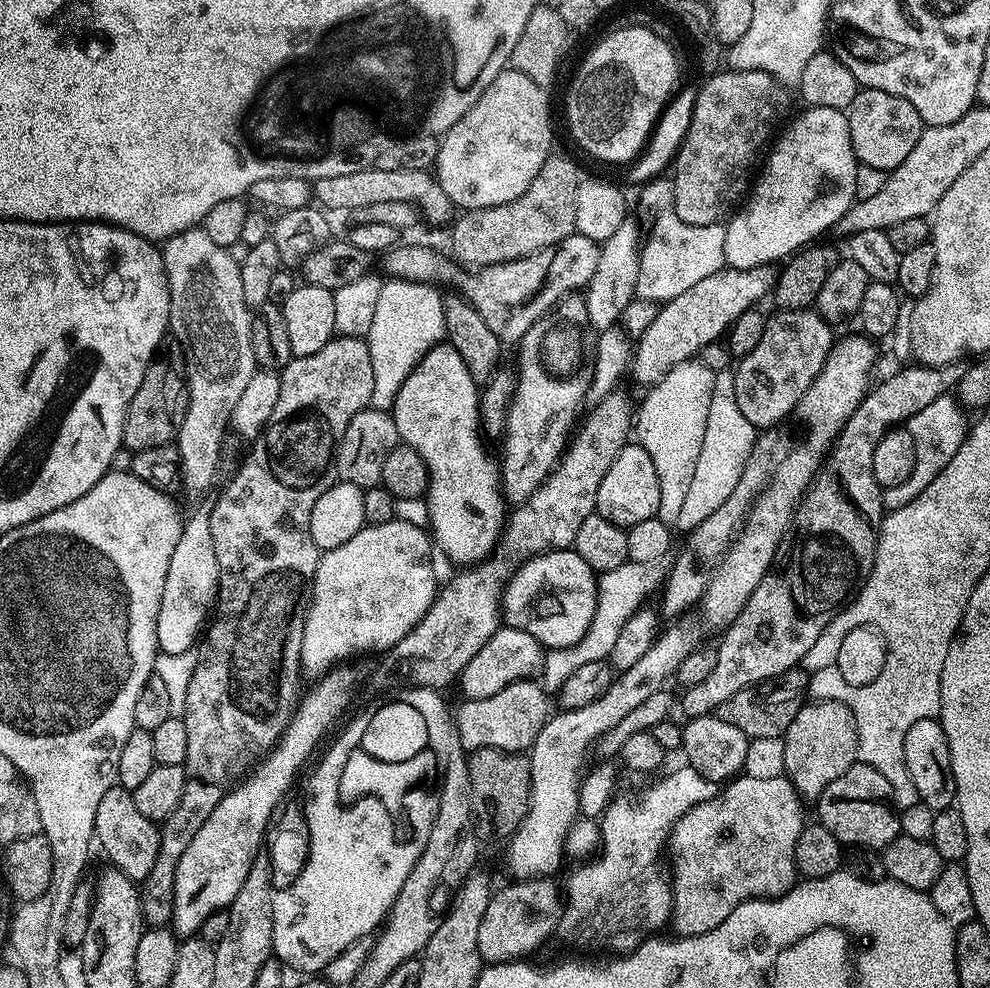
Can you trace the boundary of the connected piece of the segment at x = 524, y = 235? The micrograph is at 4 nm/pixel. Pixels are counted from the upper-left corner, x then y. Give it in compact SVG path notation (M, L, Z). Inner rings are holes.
M549 154L546 162L542 162L542 170L538 170L534 182L530 182L530 186L526 186L526 190L522 190L514 202L464 210L455 217L451 225L450 251L455 263L461 266L469 264L472 270L490 268L495 264L529 256L543 248L553 248L576 232L574 194L578 194L582 173L576 169L570 157L556 155Z

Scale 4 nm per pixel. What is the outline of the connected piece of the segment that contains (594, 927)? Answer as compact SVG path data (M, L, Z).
M681 766L673 770L669 776L661 775L660 781L657 784L652 784L649 788L644 788L636 797L632 796L620 796L621 794L613 795L612 803L609 804L605 810L603 816L599 817L598 823L600 825L600 838L601 845L598 849L598 854L593 855L591 858L583 861L584 868L576 868L568 876L568 892L566 888L566 903L562 908L562 928L563 931L568 931L568 936L572 940L581 940L584 944L597 944L600 948L609 948L609 953L612 954L627 954L632 949L639 946L643 940L646 939L646 934L656 934L660 927L664 923L669 923L672 920L672 910L674 907L674 897L672 894L672 881L666 875L663 876L664 868L660 865L660 851L665 851L666 845L669 843L672 831L675 826L684 815L691 810L694 806L698 806L702 802L706 802L710 798L714 798L718 791L718 784L715 780L707 780L702 778L702 774L698 774L698 770L689 768L687 766Z

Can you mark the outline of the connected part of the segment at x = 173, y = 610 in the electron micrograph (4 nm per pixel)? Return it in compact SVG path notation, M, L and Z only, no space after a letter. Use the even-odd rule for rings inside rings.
M207 507L200 508L189 520L187 517L183 521L178 546L174 546L174 555L170 557L170 570L166 570L166 586L162 590L156 627L156 643L159 651L166 654L193 651L216 603L220 567L214 554L214 542L210 538L208 513Z

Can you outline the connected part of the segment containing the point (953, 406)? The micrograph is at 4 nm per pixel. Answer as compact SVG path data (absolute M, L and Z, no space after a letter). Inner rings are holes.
M950 394L939 396L918 414L906 422L908 433L914 443L914 471L906 481L896 487L888 487L881 491L884 508L891 510L901 508L913 501L946 468L946 464L954 458L959 446L968 437L970 420L963 414L963 407Z

